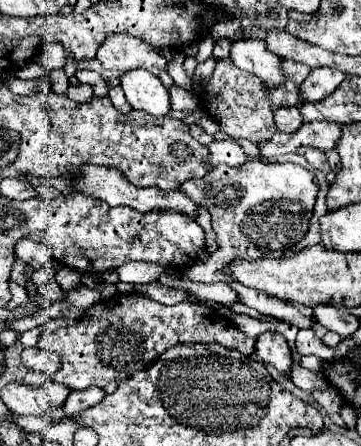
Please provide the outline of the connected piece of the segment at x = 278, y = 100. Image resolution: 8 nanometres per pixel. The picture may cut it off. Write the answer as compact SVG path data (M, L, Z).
M229 59L217 61L211 79L205 83L205 89L199 93L199 105L219 123L221 131L227 133L231 139L249 139L251 143L265 143L275 133L275 123L273 123L275 109L303 105L301 84L311 72L307 65L295 61L283 61L283 69L285 69L285 81L279 87L265 89L261 77L237 69Z

